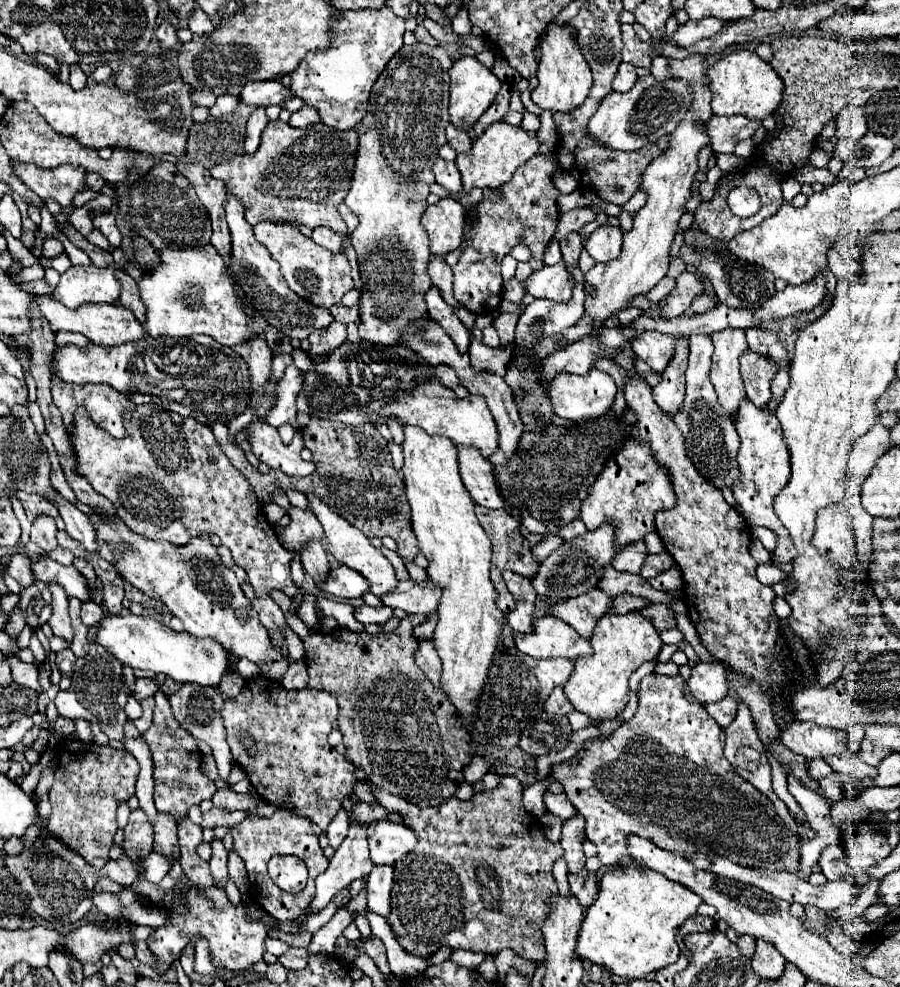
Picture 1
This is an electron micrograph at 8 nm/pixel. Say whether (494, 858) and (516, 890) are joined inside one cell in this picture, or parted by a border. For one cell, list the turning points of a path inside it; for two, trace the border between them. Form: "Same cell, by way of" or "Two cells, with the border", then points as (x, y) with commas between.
Same cell, by way of (516, 883)

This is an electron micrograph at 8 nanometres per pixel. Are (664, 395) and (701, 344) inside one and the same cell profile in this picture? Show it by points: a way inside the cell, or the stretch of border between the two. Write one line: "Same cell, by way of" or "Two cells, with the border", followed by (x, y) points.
Two cells, with the border (673, 415), (675, 415), (680, 410), (680, 407), (682, 406), (684, 400), (686, 390), (686, 371), (688, 368), (688, 355), (690, 352), (689, 337)

